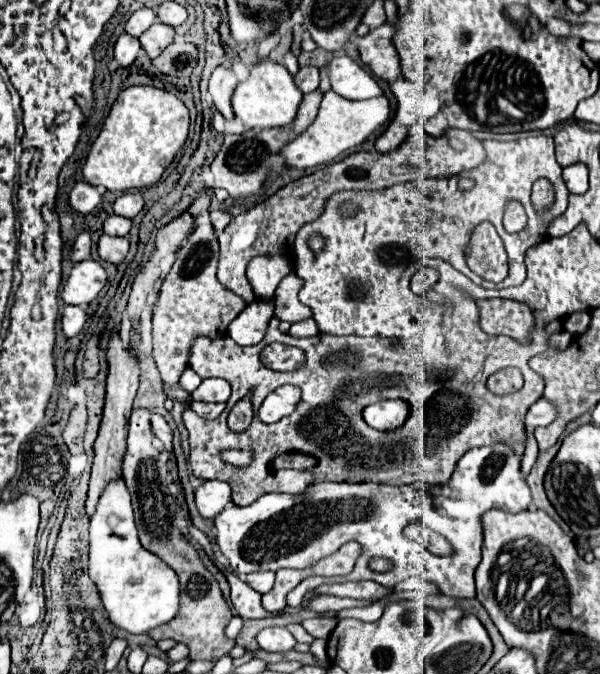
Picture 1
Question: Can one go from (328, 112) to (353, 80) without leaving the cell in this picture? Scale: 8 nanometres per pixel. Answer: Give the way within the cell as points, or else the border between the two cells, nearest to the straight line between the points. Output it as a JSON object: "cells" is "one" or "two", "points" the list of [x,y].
{"cells":"two","points":[[332,89],[339,96],[343,96],[347,100],[368,100],[369,98],[383,95]]}

